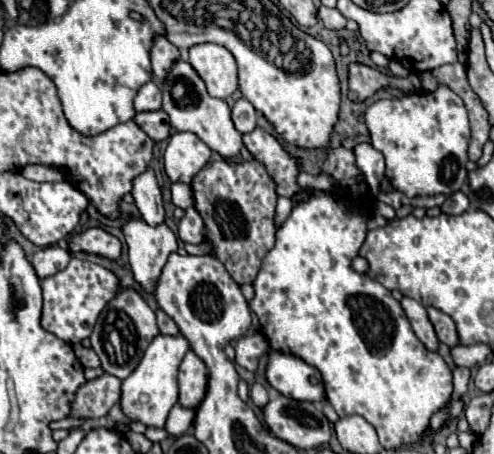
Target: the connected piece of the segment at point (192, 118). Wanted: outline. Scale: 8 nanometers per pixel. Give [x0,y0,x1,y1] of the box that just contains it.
[160,58,242,158]

